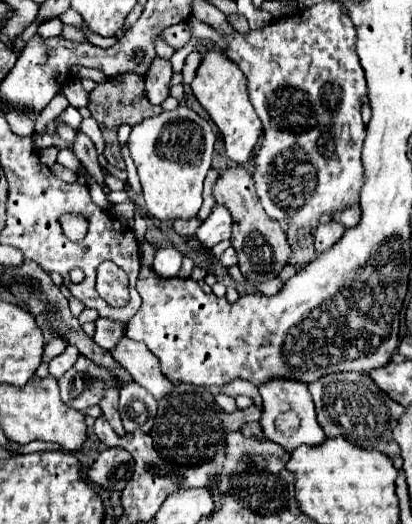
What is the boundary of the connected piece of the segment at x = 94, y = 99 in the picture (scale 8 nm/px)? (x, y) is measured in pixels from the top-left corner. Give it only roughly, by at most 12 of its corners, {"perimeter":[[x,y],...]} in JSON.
{"perimeter":[[139,75],[99,83],[89,95],[109,165],[125,169],[117,129],[163,111]]}

